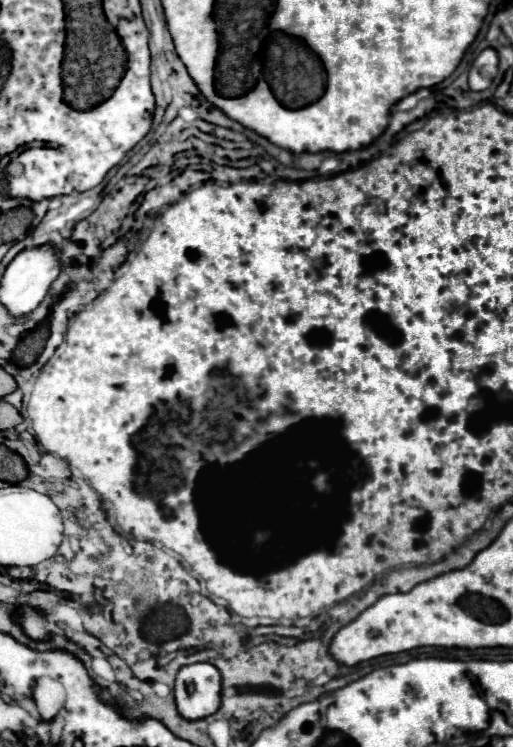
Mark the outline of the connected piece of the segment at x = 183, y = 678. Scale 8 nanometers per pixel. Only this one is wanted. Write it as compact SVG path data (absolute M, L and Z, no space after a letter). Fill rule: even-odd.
M198 662L180 668L176 676L176 706L182 718L202 720L220 708L220 672Z

